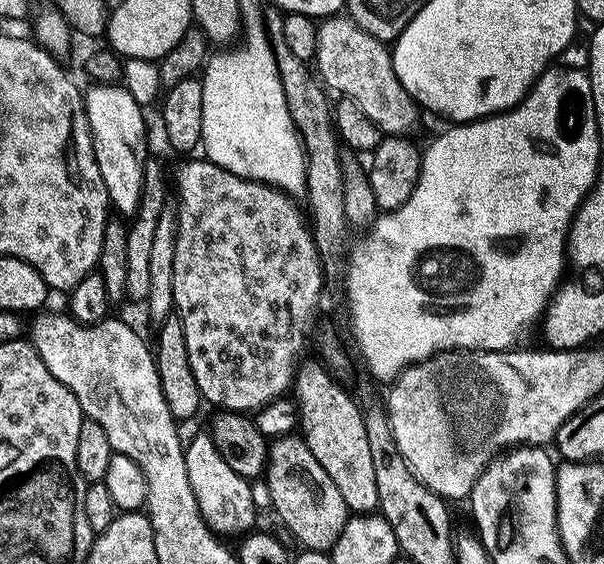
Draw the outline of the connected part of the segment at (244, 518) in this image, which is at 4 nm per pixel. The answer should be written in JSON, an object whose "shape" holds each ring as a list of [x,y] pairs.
{"shape":[[[203,433],[192,443],[186,444],[189,483],[196,495],[197,505],[203,512],[203,519],[211,530],[219,537],[239,535],[250,532],[255,523],[257,510],[253,503],[253,493],[248,480],[237,477],[233,469],[229,469],[229,461],[217,449],[215,440],[210,434]]]}

